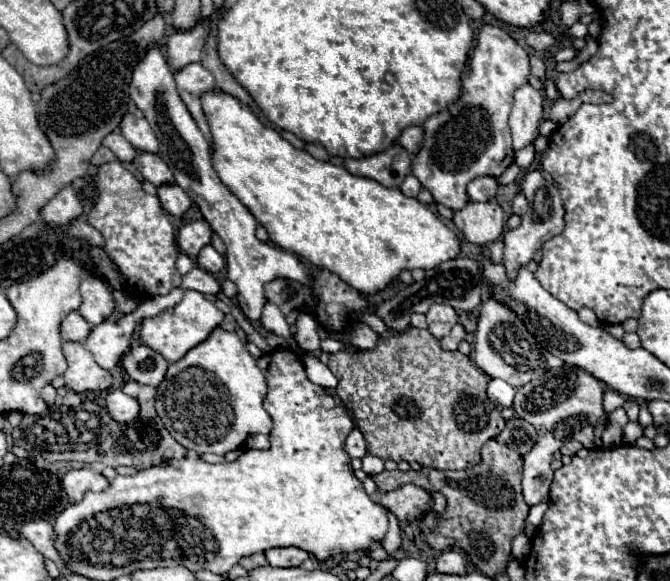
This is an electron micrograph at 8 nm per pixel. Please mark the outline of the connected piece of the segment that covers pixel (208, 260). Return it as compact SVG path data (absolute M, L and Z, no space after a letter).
M206 245L204 249L200 249L196 263L208 273L220 273L224 269L224 257L212 245Z

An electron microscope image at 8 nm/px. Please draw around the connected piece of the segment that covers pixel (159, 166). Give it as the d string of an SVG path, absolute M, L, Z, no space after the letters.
M138 151L136 159L132 163L142 173L142 177L146 181L150 181L152 185L156 185L156 187L160 187L162 183L172 183L174 181L172 171L168 169L168 165L156 153Z

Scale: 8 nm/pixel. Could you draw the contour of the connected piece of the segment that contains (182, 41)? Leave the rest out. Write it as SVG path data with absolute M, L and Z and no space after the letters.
M200 19L194 29L190 31L178 31L168 39L168 65L172 71L182 69L188 63L200 61L202 47L208 39L210 31L210 19Z

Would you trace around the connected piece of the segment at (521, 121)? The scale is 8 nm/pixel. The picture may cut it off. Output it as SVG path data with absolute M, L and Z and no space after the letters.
M530 83L522 85L514 93L514 109L510 113L510 129L514 149L530 145L538 137L538 125L542 121L542 91Z

